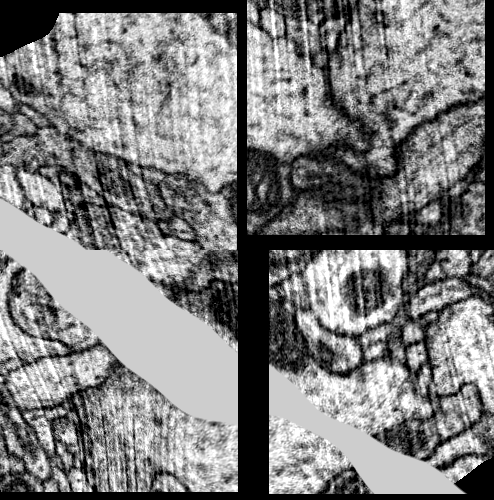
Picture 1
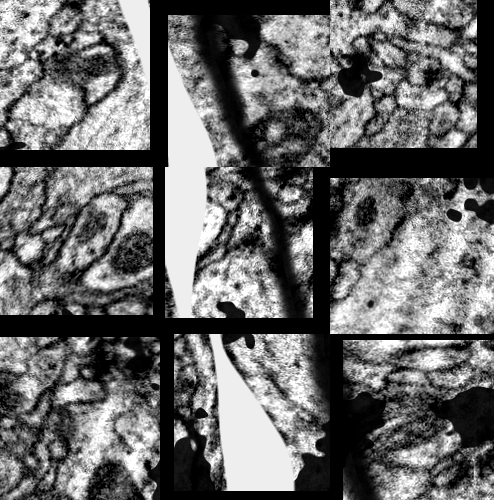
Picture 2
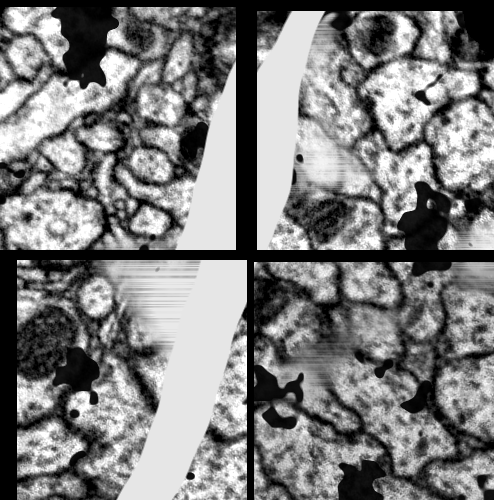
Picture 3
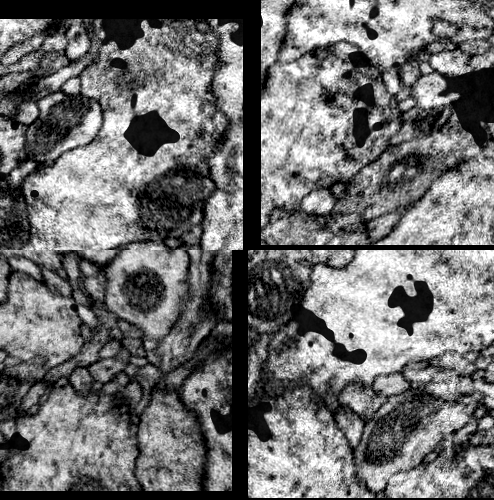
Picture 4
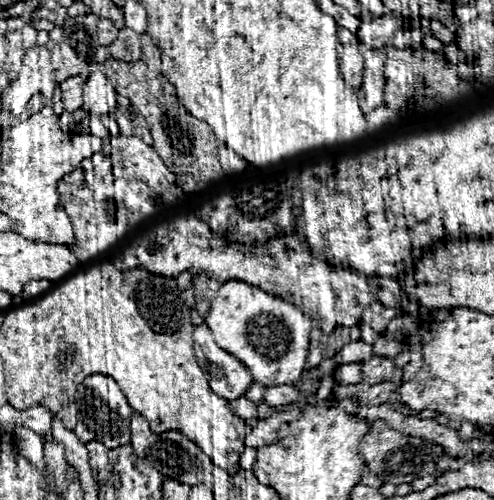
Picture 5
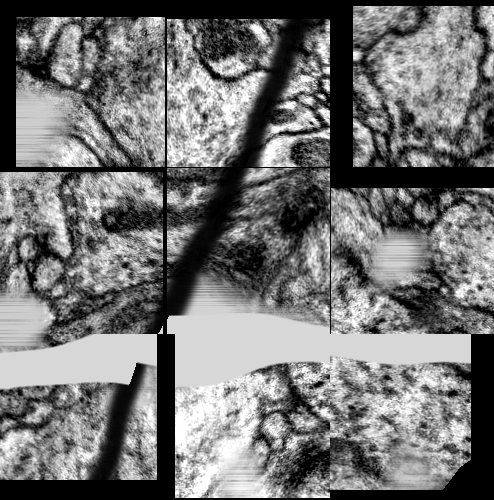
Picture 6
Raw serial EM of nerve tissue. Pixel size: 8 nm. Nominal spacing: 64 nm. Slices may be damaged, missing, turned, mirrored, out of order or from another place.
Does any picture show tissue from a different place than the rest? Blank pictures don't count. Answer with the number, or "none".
3

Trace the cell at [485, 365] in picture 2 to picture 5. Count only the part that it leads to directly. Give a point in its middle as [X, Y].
[372, 32]

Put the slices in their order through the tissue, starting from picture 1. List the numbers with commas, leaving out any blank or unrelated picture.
1, 4, 5, 6, 2

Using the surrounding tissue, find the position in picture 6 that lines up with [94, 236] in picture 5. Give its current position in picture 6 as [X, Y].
[109, 189]

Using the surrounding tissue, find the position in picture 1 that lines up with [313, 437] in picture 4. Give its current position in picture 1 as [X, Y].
[353, 68]

